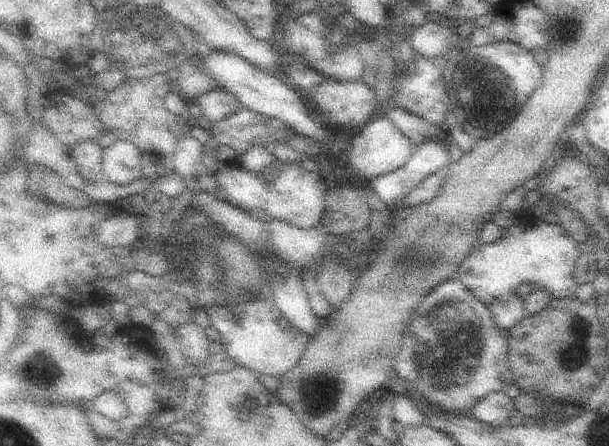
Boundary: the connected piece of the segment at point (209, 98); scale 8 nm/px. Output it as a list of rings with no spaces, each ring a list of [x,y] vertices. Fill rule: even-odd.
[[[219,89],[207,92],[203,97],[195,100],[212,123],[227,119],[233,114],[239,113],[245,106],[226,89]]]

